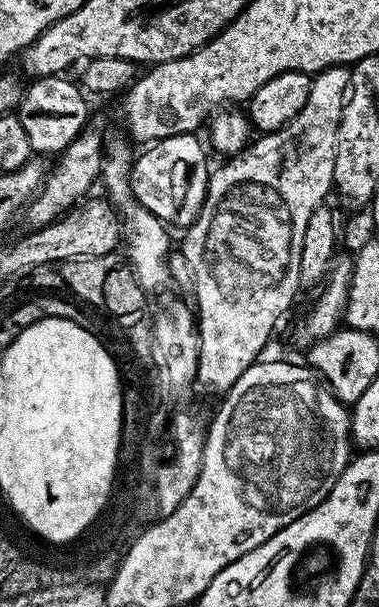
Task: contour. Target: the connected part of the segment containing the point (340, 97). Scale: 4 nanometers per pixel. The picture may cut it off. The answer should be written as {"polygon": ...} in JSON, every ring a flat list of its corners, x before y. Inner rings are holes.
{"polygon":[[330,66,326,70,321,70,320,73,313,75,310,91,308,92,308,104,304,104,304,108,300,108,300,112,296,117,292,119,286,126,280,127,278,130,273,130,270,134,262,134,261,136,255,137,253,141,247,145,246,149,240,154,233,155,229,160,223,161,226,162,223,164,219,170,215,169,210,175,208,180,208,188,206,189,206,195,204,196,204,204,200,208,200,212,196,216,196,220,190,226,185,227,184,234,186,234,186,239,182,242,182,254,186,257,186,266,190,269,190,278,194,281,194,298,198,301,198,306,196,305,196,325,197,325,197,334,199,340,199,358,198,358,198,372,197,372,197,381,200,383,203,382,210,390,219,390,219,392,225,392,232,388,232,384,236,384,236,380,240,380,240,376,244,376,244,372,250,366,254,365,255,362,259,361,263,357,262,349,270,342,270,337,274,334,274,329,278,326,278,321,286,314,286,309,294,302,294,297,297,294,300,294,299,280,300,280,300,254,301,254,301,244,304,241,304,228,308,228,308,216,312,216,314,209,320,205,323,205,327,201,326,193,331,193,332,187,334,185,334,153,336,152,336,132,338,131,338,125,340,124,340,116,342,115,342,109,346,103,346,92,350,88,350,72,346,66],[236,332,244,332,244,342,238,342,234,338]]}

